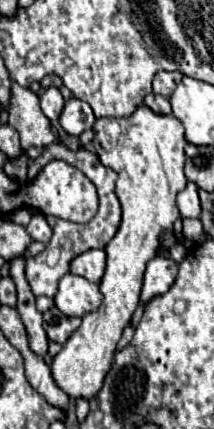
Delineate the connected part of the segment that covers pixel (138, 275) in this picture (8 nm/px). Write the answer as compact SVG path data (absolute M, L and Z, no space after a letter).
M140 106L130 118L120 118L116 122L120 126L118 138L108 136L108 118L98 118L94 124L96 154L104 166L118 172L116 196L122 204L122 224L118 234L106 246L108 264L100 282L104 300L96 312L82 318L82 326L52 360L52 378L56 386L74 400L90 400L102 388L104 376L112 368L122 330L140 302L146 262L158 256L160 232L170 230L174 220L180 218L174 198L188 182L184 176L184 148L188 142L184 138L184 126L176 116L150 114L146 106Z

